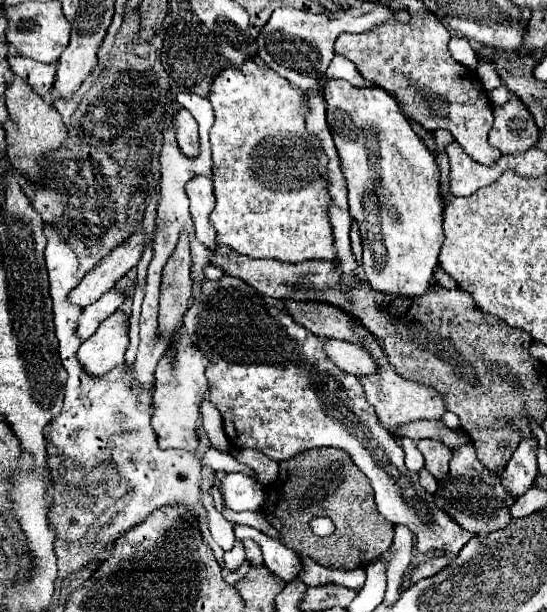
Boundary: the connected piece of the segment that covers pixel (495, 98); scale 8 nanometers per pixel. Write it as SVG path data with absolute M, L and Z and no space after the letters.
M501 85L501 87L493 89L493 91L487 91L487 99L489 99L491 109L495 109L495 107L499 107L499 105L505 105L511 97L513 97L513 93L511 93L505 85Z

